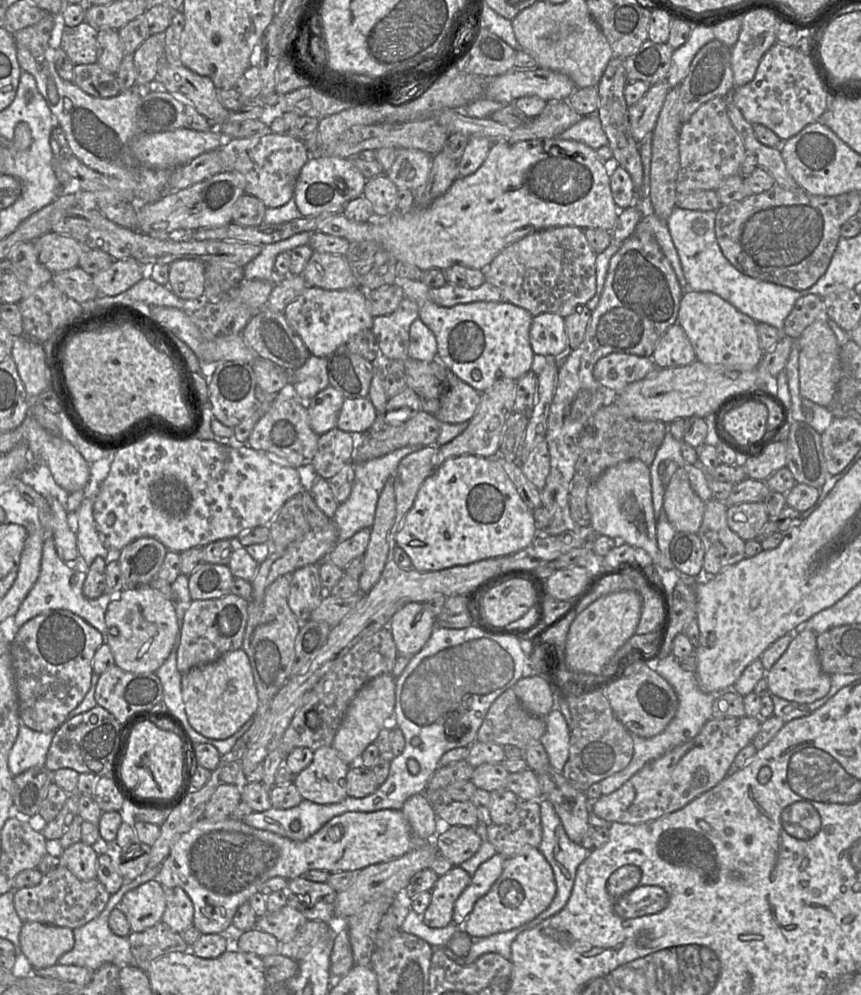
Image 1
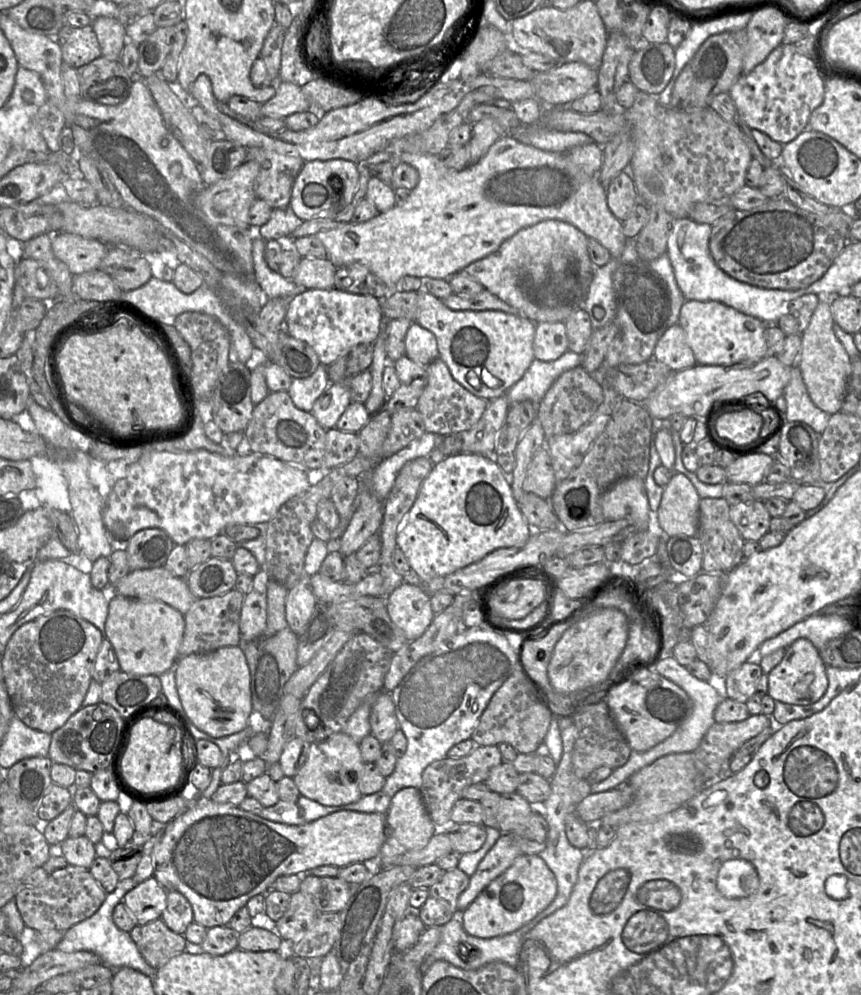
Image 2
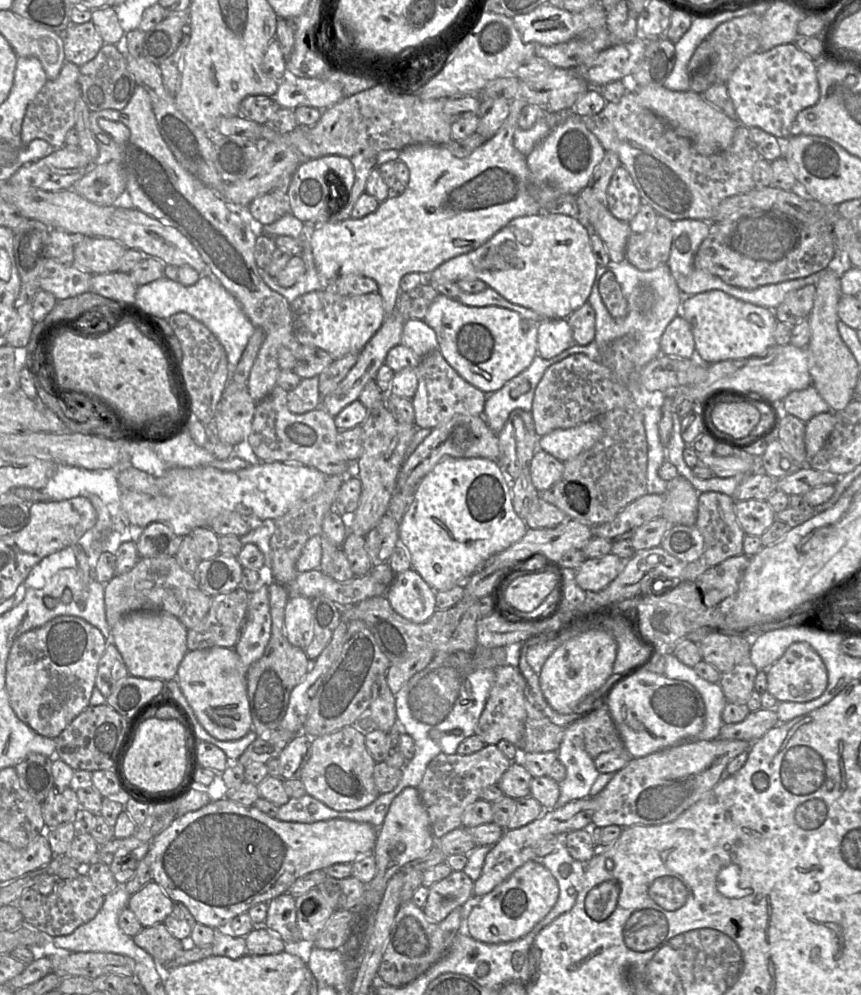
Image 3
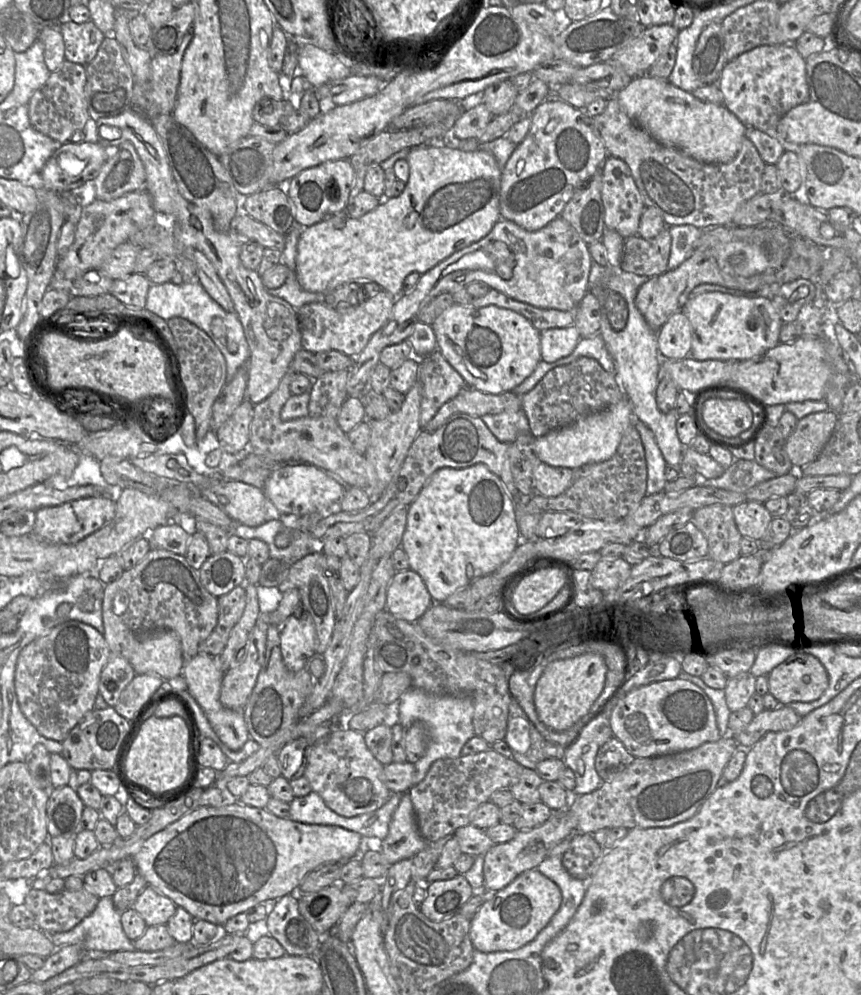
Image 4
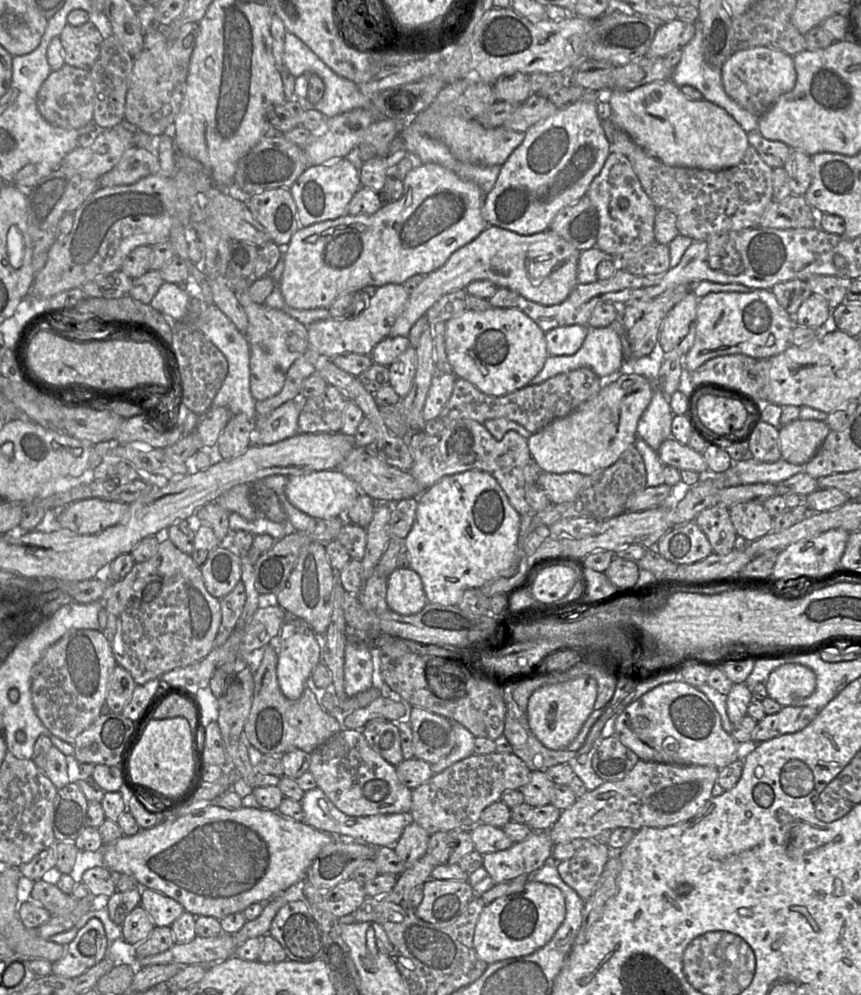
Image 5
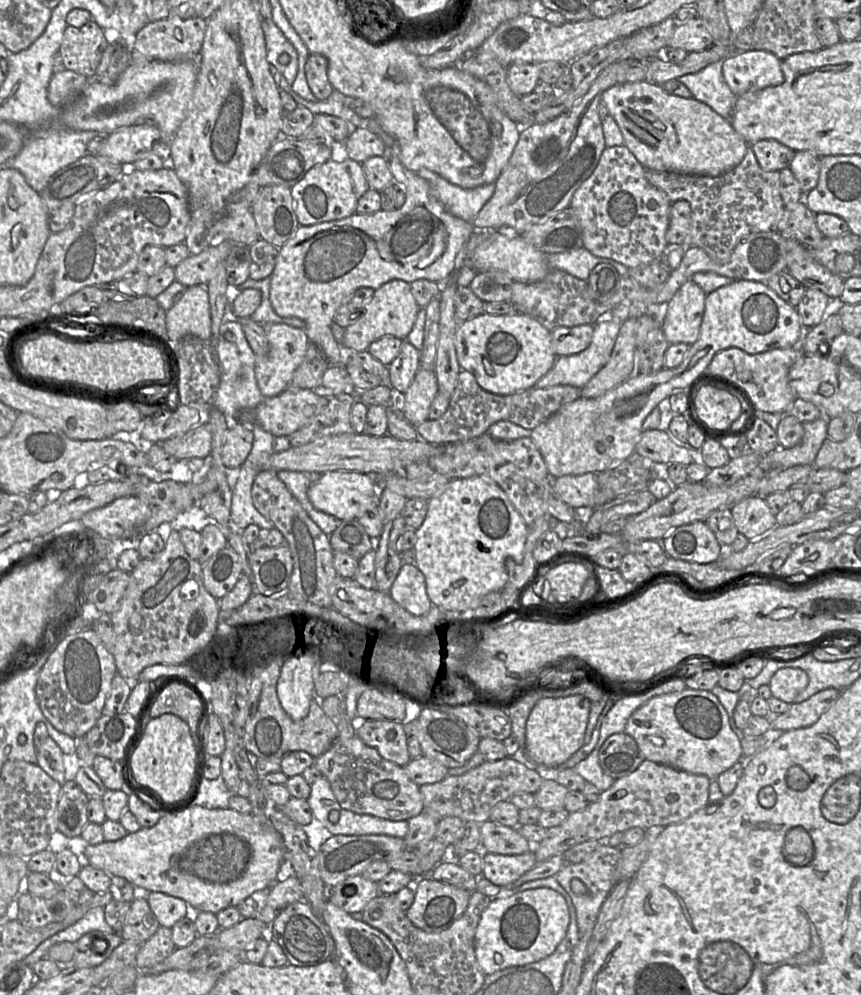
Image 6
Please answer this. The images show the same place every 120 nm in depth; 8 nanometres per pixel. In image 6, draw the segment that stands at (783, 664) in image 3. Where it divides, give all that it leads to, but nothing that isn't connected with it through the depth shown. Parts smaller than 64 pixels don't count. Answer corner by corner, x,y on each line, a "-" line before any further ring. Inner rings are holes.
781,668
772,676
769,687
774,696
788,704
794,703
794,699
808,685
808,675
800,668

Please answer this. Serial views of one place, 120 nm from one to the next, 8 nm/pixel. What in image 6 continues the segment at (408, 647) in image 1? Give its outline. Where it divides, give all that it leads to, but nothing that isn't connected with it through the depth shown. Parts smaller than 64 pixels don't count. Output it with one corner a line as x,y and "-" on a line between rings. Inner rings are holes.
402,565
389,592
392,599
406,611
415,616
426,614
430,601
423,573
416,565

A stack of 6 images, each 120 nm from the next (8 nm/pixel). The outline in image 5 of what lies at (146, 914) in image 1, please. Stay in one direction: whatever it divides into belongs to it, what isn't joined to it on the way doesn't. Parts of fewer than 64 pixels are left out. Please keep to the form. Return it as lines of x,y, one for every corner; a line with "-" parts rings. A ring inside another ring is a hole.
141,887
140,905
147,911
155,926
170,926
185,908
175,899
148,887

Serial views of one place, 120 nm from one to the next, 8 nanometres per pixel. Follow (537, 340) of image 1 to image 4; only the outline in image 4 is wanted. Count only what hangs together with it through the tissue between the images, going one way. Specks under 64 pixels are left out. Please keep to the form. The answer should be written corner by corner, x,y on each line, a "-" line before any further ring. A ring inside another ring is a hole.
574,325
540,332
541,360
548,363
570,355
581,339
581,335

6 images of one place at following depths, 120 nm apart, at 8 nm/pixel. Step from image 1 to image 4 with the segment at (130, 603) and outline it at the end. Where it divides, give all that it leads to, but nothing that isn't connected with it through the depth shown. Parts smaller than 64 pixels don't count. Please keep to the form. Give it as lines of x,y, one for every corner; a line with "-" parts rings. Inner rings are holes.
156,630
139,638
138,648
132,653
129,663
136,675
157,674
163,680
182,675
184,659
178,635
172,630

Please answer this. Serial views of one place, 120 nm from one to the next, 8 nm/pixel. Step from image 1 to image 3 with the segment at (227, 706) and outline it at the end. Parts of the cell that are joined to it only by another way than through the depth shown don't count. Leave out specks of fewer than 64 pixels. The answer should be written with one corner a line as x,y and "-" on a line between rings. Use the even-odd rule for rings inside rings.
219,646
188,650
179,665
176,681
183,695
199,723
220,741
238,740
252,730
247,671
234,648

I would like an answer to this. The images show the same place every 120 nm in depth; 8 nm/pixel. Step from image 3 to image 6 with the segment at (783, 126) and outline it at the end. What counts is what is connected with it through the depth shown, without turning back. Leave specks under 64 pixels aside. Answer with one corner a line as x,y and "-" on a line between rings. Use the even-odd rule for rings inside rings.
765,50
737,51
723,60
723,76
736,96
784,82
782,60

